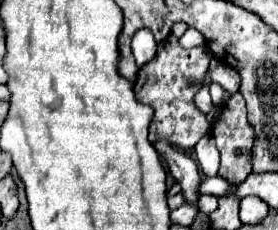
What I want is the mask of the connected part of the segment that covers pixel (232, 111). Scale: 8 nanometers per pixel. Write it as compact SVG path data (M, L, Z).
M235 92L223 106L219 122L211 128L221 152L219 176L231 183L241 183L251 174L249 152L253 146L253 128L247 122L245 98Z

